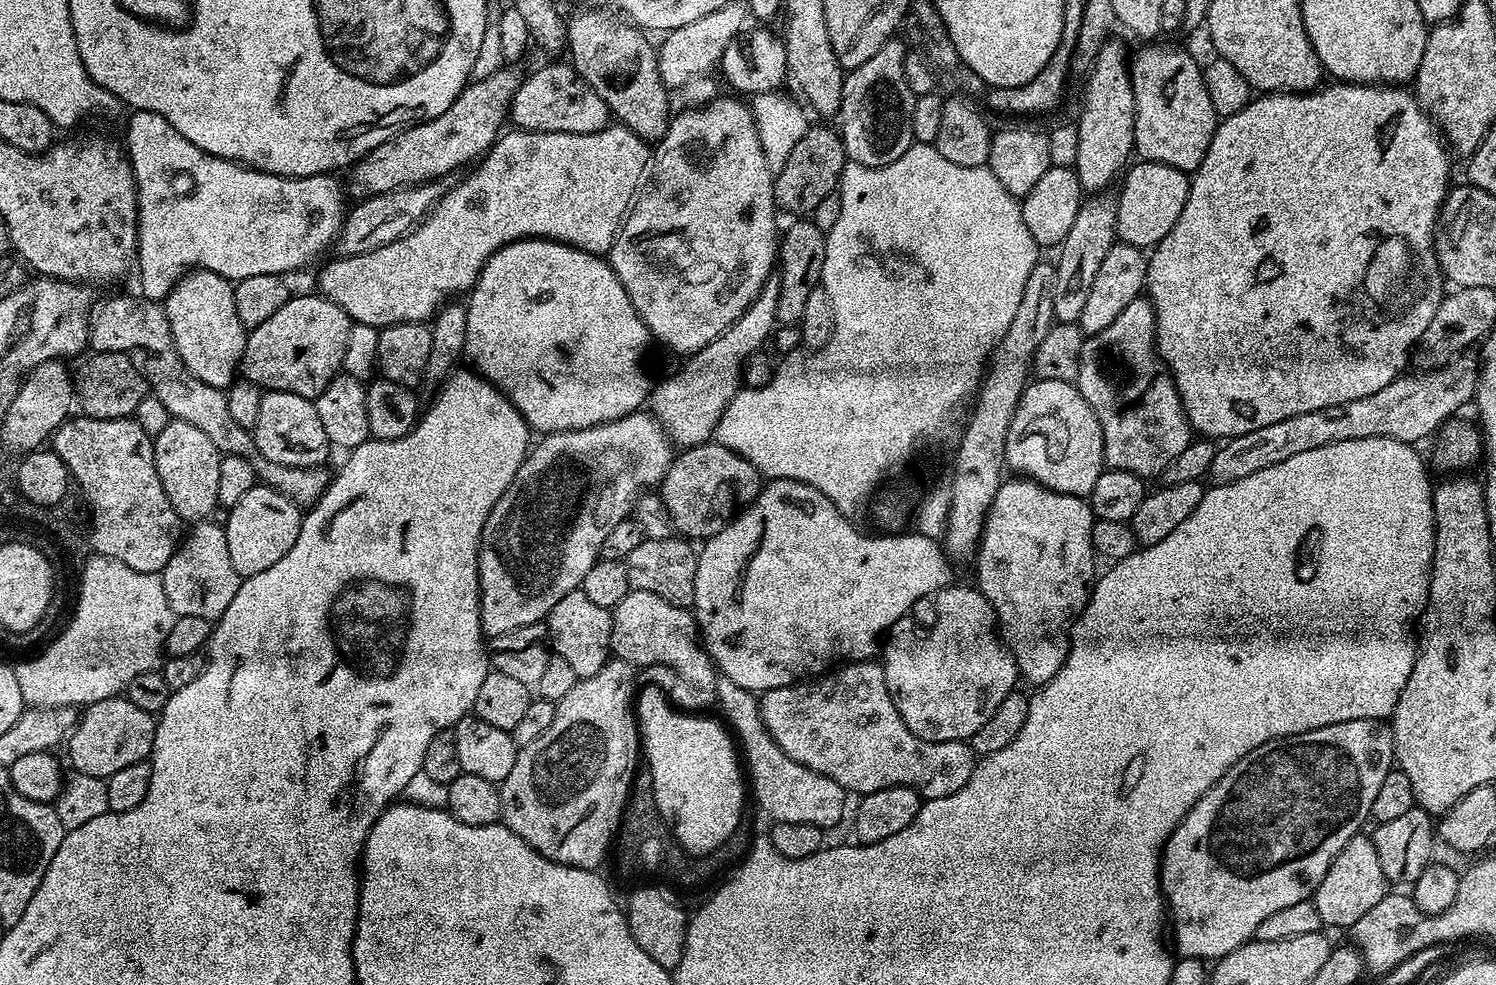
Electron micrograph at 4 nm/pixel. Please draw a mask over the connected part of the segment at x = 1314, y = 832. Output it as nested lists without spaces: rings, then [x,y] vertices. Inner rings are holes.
[[[1351,720],[1338,722],[1330,726],[1322,726],[1318,730],[1310,730],[1297,736],[1281,736],[1279,740],[1271,740],[1246,754],[1214,785],[1184,817],[1176,831],[1170,834],[1160,853],[1160,891],[1164,893],[1166,912],[1170,917],[1170,940],[1176,943],[1181,957],[1189,956],[1195,960],[1215,962],[1221,956],[1230,954],[1230,950],[1238,950],[1238,946],[1253,939],[1258,930],[1258,922],[1269,914],[1275,914],[1286,906],[1294,906],[1294,902],[1312,900],[1315,897],[1322,878],[1326,878],[1326,870],[1330,870],[1330,862],[1361,831],[1364,823],[1369,823],[1374,797],[1382,787],[1386,774],[1394,768],[1394,749],[1392,747],[1392,730],[1384,720]]]

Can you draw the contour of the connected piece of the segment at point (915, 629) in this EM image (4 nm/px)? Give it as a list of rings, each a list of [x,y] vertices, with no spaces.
[[[952,582],[936,593],[936,621],[929,632],[919,628],[911,615],[906,615],[888,629],[882,644],[886,690],[890,690],[890,698],[898,714],[902,714],[902,722],[906,722],[906,726],[910,726],[918,738],[935,744],[955,740],[971,741],[972,736],[978,734],[978,730],[982,730],[990,718],[994,718],[994,710],[998,710],[998,706],[1002,706],[1002,702],[1017,687],[1016,659],[1008,651],[998,631],[996,612],[979,587],[971,587]]]

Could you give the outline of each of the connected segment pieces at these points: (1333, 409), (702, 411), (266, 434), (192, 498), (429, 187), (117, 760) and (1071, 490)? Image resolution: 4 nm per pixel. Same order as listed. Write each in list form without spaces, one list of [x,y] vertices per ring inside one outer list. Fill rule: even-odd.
[[[1461,354],[1448,363],[1443,364],[1440,368],[1430,368],[1427,370],[1409,371],[1407,374],[1397,376],[1394,382],[1390,382],[1390,386],[1382,386],[1382,390],[1378,390],[1374,394],[1366,394],[1366,398],[1354,398],[1354,402],[1342,402],[1338,406],[1326,406],[1322,410],[1310,410],[1306,414],[1298,414],[1294,418],[1282,418],[1282,422],[1274,422],[1270,426],[1262,426],[1262,430],[1250,430],[1250,434],[1242,434],[1241,436],[1233,436],[1227,442],[1221,443],[1214,454],[1214,462],[1210,462],[1210,470],[1208,476],[1215,481],[1216,484],[1229,484],[1230,482],[1238,482],[1238,478],[1247,478],[1250,474],[1258,474],[1258,470],[1266,470],[1266,466],[1274,466],[1278,462],[1286,462],[1286,458],[1291,458],[1293,454],[1302,454],[1306,450],[1318,450],[1318,446],[1326,446],[1334,442],[1350,442],[1354,438],[1394,438],[1398,442],[1406,442],[1407,444],[1419,445],[1419,440],[1424,440],[1428,435],[1439,433],[1440,429],[1457,415],[1456,412],[1463,404],[1471,405],[1476,395],[1476,381],[1480,378],[1480,370],[1478,360],[1472,354]]]
[[[773,274],[756,295],[756,300],[714,342],[701,352],[691,353],[677,372],[672,372],[650,393],[650,412],[661,428],[668,433],[673,445],[681,449],[709,443],[715,437],[716,427],[736,393],[742,387],[744,363],[765,347],[764,339],[773,335],[777,327],[776,311],[780,277]]]
[[[265,391],[260,397],[258,418],[251,434],[256,450],[270,458],[270,462],[282,462],[282,466],[291,468],[318,468],[329,463],[330,445],[316,405],[298,394]]]
[[[169,419],[160,432],[155,433],[154,466],[158,470],[158,478],[162,482],[162,490],[166,490],[166,498],[170,498],[170,506],[184,522],[204,522],[218,505],[218,466],[222,453],[214,442],[202,430],[190,426],[190,422]]]
[[[436,182],[427,184],[413,184],[411,188],[395,188],[377,196],[361,199],[347,209],[344,224],[340,227],[340,234],[336,237],[334,252],[337,257],[370,254],[370,250],[378,250],[382,246],[390,246],[398,238],[411,232],[425,216],[431,212],[433,206],[442,195],[441,185]]]
[[[124,694],[87,705],[79,713],[76,727],[66,740],[71,771],[107,781],[109,776],[118,774],[118,770],[125,766],[148,760],[153,755],[156,721],[153,713],[134,706],[134,702],[130,702]]]
[[[1033,379],[1028,387],[1024,389],[1022,398],[1018,402],[1018,406],[1014,410],[1014,416],[1010,418],[1010,426],[1006,430],[1006,454],[1004,455],[1004,463],[1009,469],[1013,468],[1013,473],[1019,474],[1021,477],[1029,480],[1035,480],[1044,488],[1048,488],[1052,492],[1061,492],[1062,494],[1070,494],[1071,496],[1079,496],[1087,498],[1094,490],[1094,482],[1098,482],[1098,478],[1106,467],[1104,463],[1104,439],[1102,438],[1102,426],[1098,422],[1098,418],[1094,414],[1092,407],[1086,402],[1086,398],[1082,398],[1079,388],[1075,383],[1066,381],[1044,381]]]

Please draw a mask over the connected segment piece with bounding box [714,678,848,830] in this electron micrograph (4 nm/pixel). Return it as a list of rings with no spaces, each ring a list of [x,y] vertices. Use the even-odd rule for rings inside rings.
[[[720,678],[716,681],[714,700],[720,703],[727,727],[734,733],[743,755],[744,752],[746,754],[744,762],[747,773],[748,770],[750,772],[748,780],[751,791],[753,788],[757,802],[772,817],[770,819],[775,823],[797,822],[816,825],[825,830],[831,830],[841,822],[846,810],[848,793],[832,778],[826,778],[825,775],[795,762],[774,742],[773,736],[762,722],[757,693],[748,692],[742,686]]]

